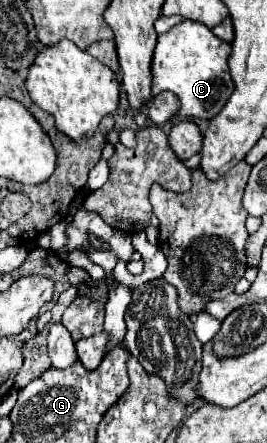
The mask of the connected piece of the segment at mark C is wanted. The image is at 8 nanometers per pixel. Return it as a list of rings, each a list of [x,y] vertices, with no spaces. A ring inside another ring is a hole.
[[[181,21],[179,25],[171,27],[167,33],[157,37],[157,45],[153,51],[153,93],[151,97],[159,95],[161,91],[171,91],[179,97],[181,109],[175,113],[177,121],[193,121],[193,119],[211,119],[213,115],[217,115],[223,105],[227,103],[227,99],[233,93],[233,81],[229,75],[229,67],[227,67],[227,57],[231,53],[231,45],[217,39],[209,27],[197,23],[197,21]]]

